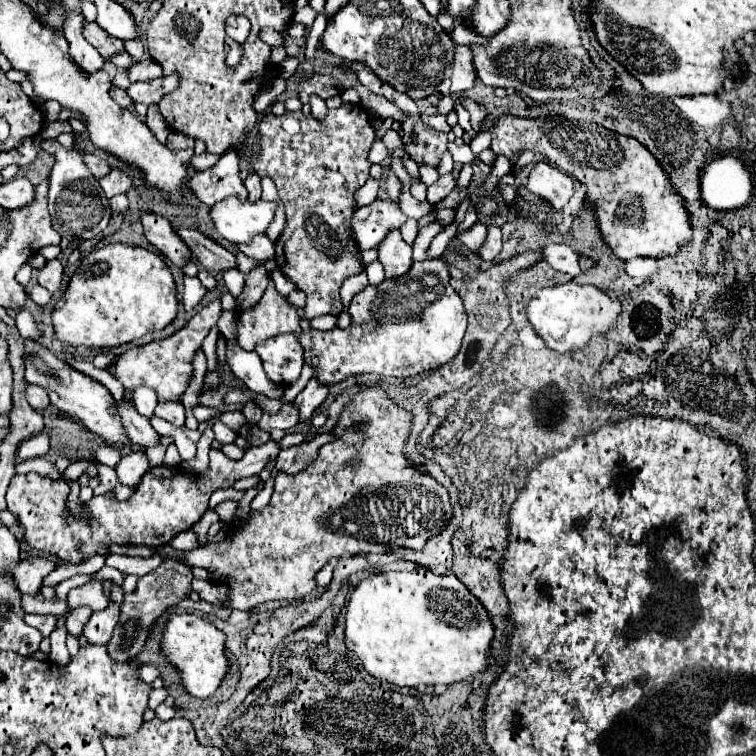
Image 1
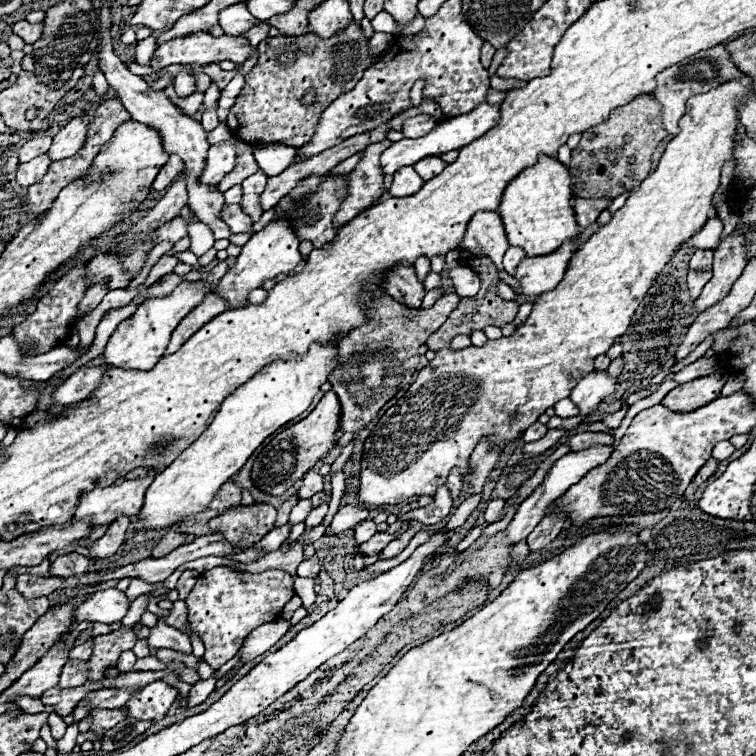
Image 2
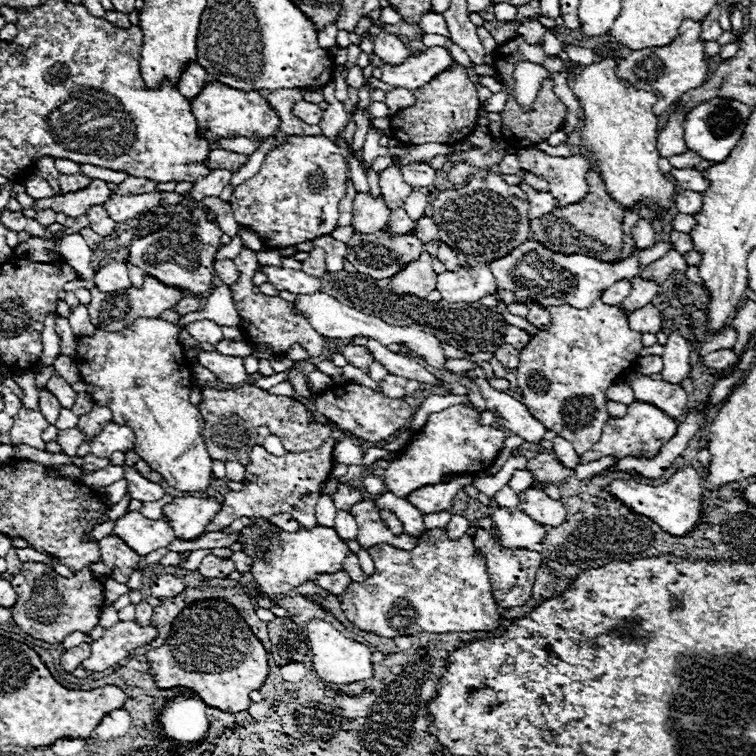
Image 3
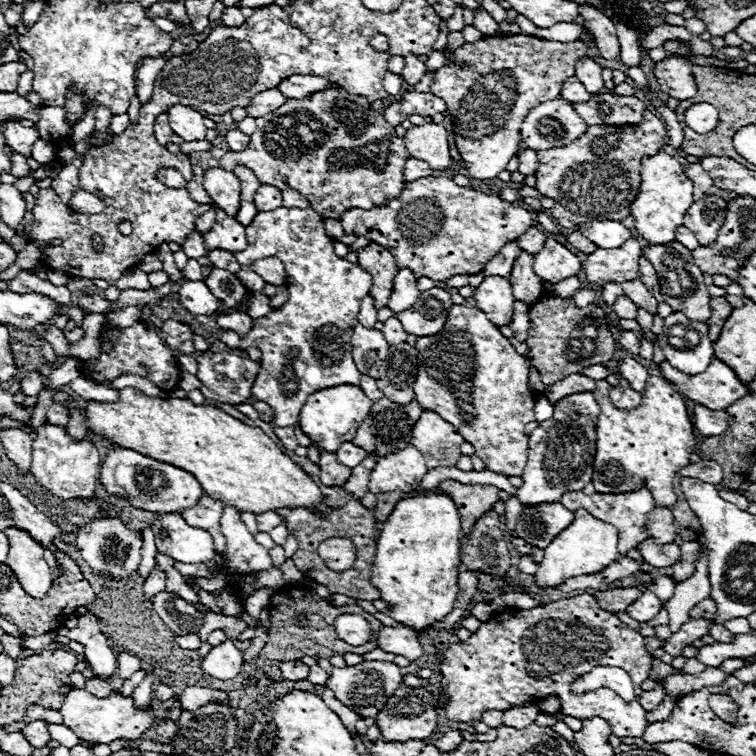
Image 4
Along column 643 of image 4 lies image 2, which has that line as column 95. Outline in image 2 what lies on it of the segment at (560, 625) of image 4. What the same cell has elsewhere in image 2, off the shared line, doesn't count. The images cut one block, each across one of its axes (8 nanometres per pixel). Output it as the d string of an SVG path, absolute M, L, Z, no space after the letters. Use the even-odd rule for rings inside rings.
M122 626L120 630L114 630L110 634L98 634L92 638L92 656L86 662L88 664L88 682L98 682L104 678L104 672L108 668L114 668L118 662L118 656L124 650L132 650L136 636L132 628ZM94 708L92 710L92 726L90 730L98 736L104 736L112 726L116 726L118 722L122 722L126 718L126 712L124 708L118 708L118 710L106 710L106 708Z

